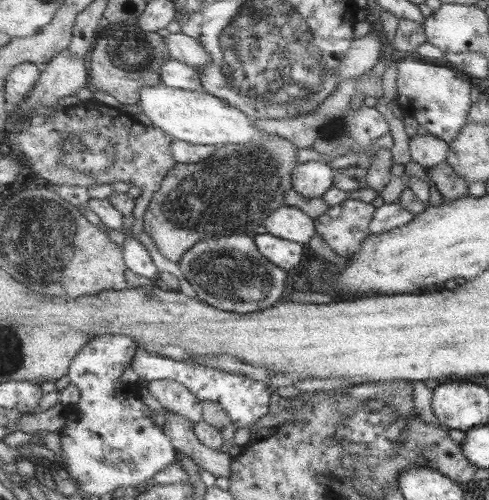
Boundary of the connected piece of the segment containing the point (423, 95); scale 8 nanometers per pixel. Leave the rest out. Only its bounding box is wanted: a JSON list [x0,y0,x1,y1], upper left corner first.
[396,59,473,141]

